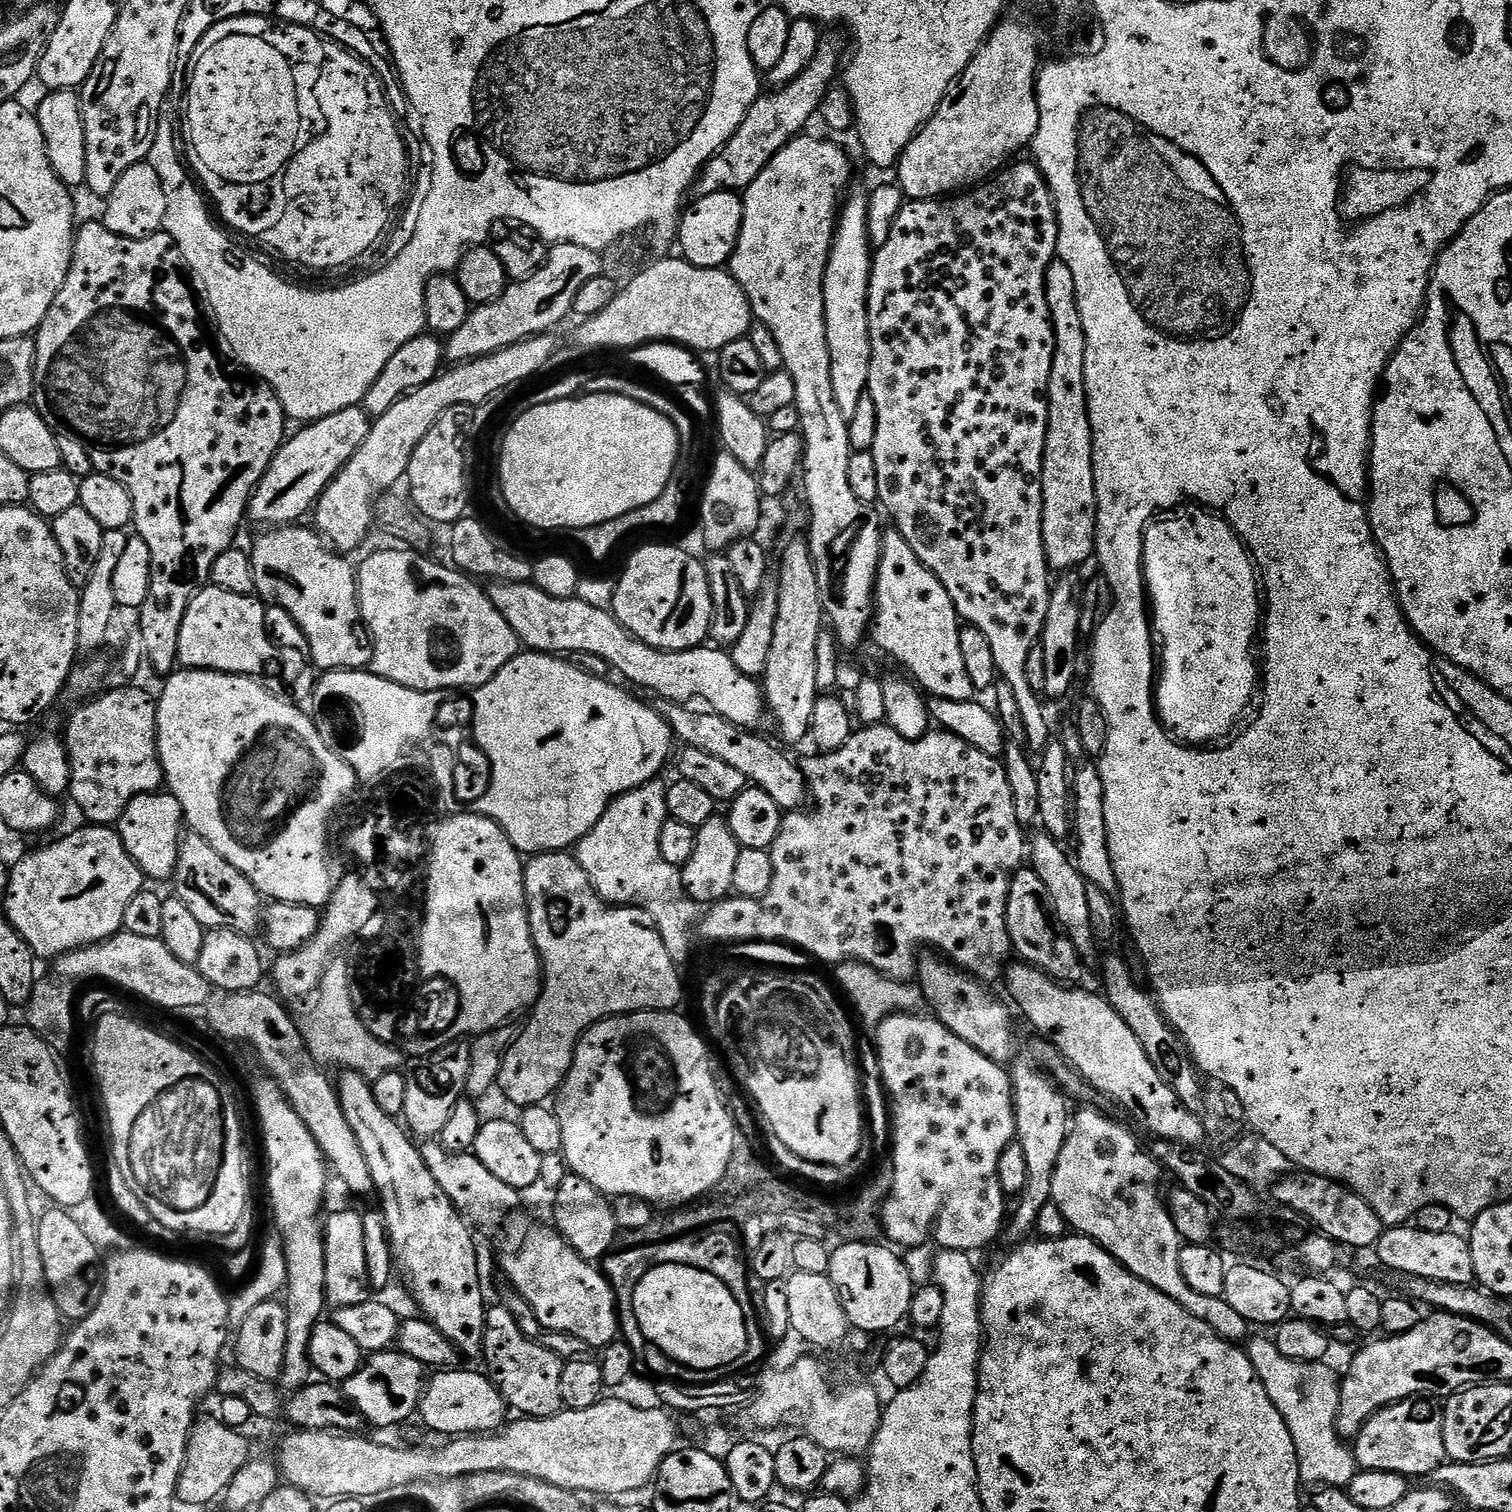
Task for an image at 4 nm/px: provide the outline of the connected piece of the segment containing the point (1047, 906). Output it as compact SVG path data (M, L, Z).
M1022 866L1012 876L1006 924L1015 955L1023 963L1033 964L1057 982L1080 982L1083 978L1085 961L1077 954L1074 942L1070 942L1062 922L1058 922L1058 910L1054 910L1050 890L1046 890L1042 878L1038 878L1031 866Z

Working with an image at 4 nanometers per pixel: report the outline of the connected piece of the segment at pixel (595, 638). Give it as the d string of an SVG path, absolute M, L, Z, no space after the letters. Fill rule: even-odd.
M492 582L487 585L486 591L490 602L500 611L502 618L510 622L510 630L514 630L514 634L525 649L549 654L598 654L613 670L617 673L621 672L629 680L627 681L629 685L637 684L638 687L661 696L661 701L674 704L687 705L688 700L705 700L708 703L705 705L711 711L749 730L759 729L760 719L766 716L763 687L753 677L738 670L738 667L734 666L731 655L719 647L701 646L681 652L667 652L661 648L655 648L642 642L637 636L630 635L617 622L609 609L586 606L586 602L575 598L550 598L550 594L538 590L531 582L527 584Z

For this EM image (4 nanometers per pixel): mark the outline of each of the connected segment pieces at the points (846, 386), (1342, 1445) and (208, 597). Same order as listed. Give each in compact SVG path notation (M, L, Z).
M849 195L843 201L838 212L836 238L832 241L832 253L824 275L824 321L826 322L826 342L830 350L830 379L834 381L834 398L838 401L838 410L846 419L854 418L854 409L867 393L870 378L872 347L870 346L870 318L868 317L868 283L872 273L874 249L868 243L868 198L867 195Z
M1255 1336L1247 1341L1246 1351L1258 1378L1262 1378L1262 1386L1266 1386L1266 1394L1270 1394L1270 1402L1278 1406L1278 1414L1282 1414L1290 1438L1294 1438L1301 1485L1347 1489L1356 1477L1358 1465L1353 1449L1336 1429L1341 1382L1338 1372L1336 1376L1328 1362L1303 1364L1286 1358L1278 1350L1275 1339Z
M215 586L201 588L192 597L186 618L182 618L182 634L178 634L179 667L251 676L254 680L266 682L267 687L277 694L283 693L283 688L292 688L291 695L297 701L307 701L314 687L313 677L304 676L300 664L284 664L279 646L268 637L263 607L265 605L255 595L230 594L230 590Z

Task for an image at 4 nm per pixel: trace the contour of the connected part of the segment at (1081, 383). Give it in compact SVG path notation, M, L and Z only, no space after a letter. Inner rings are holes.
M1059 258L1052 261L1052 265L1044 275L1044 289L1046 290L1048 309L1052 315L1054 362L1050 366L1050 378L1048 379L1048 429L1046 430L1044 461L1042 462L1042 498L1044 499L1042 538L1044 539L1044 549L1046 550L1049 569L1076 570L1079 564L1084 564L1087 560L1091 561L1096 550L1096 491L1094 490L1094 470L1092 469L1092 427L1088 417L1088 399L1086 398L1086 330L1082 330L1082 314L1078 314L1078 298L1074 290L1074 274L1070 274L1070 266L1066 266L1066 262L1062 262Z

